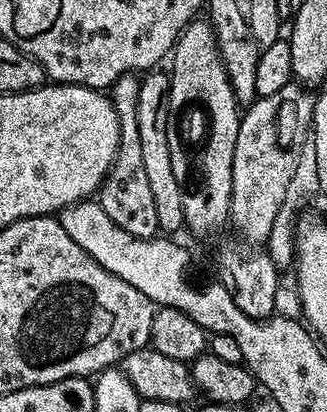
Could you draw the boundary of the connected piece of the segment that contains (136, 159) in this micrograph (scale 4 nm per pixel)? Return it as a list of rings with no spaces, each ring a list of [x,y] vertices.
[[[137,74],[121,75],[114,82],[112,98],[114,108],[120,121],[122,136],[118,142],[118,156],[114,159],[114,166],[106,174],[106,179],[96,192],[96,202],[124,229],[124,233],[132,233],[132,237],[152,239],[159,234],[158,222],[156,221],[156,204],[152,201],[152,189],[148,185],[148,177],[144,173],[143,153],[140,149],[140,133],[136,125],[136,101],[138,100]]]

